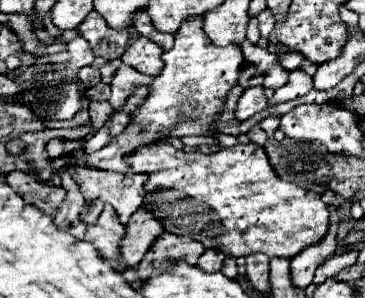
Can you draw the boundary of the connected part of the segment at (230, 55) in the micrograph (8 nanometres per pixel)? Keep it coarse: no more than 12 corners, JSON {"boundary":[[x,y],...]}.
{"boundary":[[186,20],[126,130],[78,166],[126,174],[168,138],[218,134],[244,64]]}

